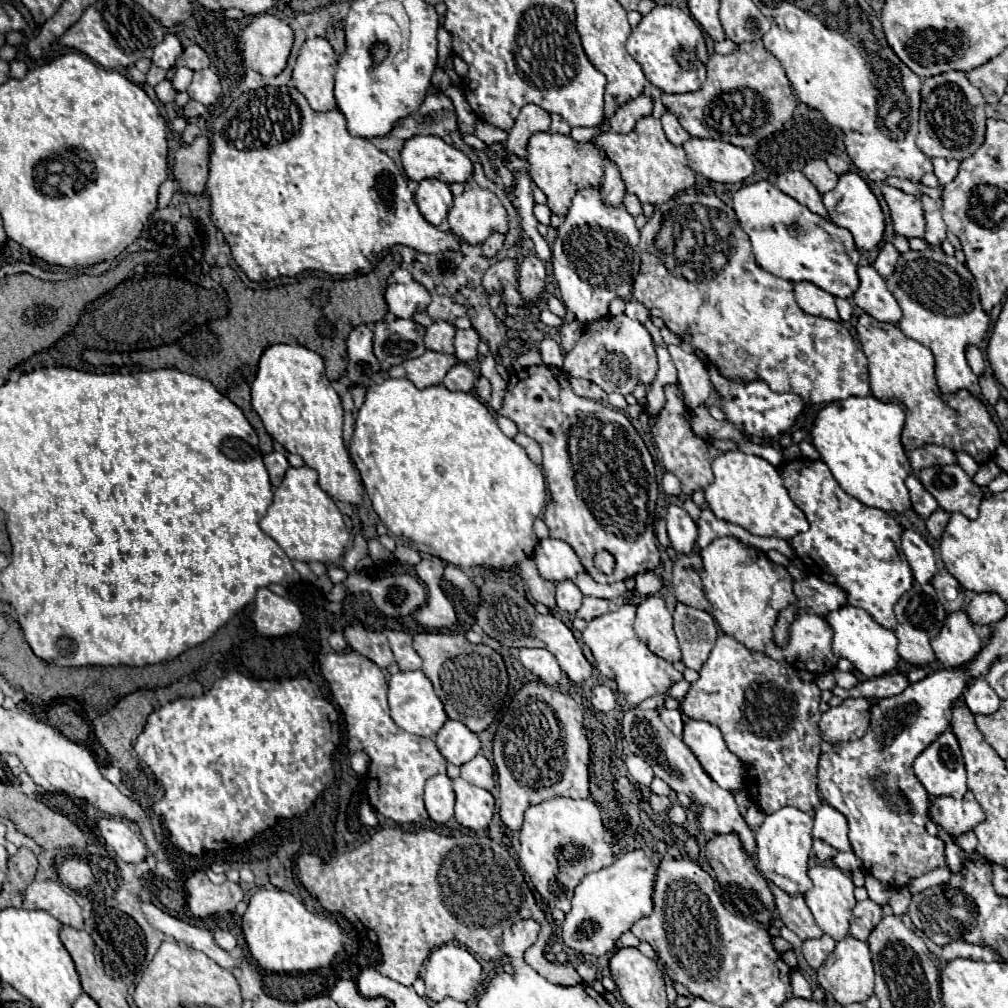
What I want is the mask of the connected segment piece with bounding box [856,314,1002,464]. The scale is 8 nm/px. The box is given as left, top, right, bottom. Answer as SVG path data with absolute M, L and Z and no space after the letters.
M860 314L856 332L862 352L868 358L872 394L884 402L900 402L908 408L902 430L902 446L906 452L924 444L936 444L948 446L954 452L962 450L980 464L992 458L996 448L1002 444L1002 438L986 404L966 390L944 396L948 402L942 400L934 378L934 356L926 346L906 338L896 324L878 322L868 314Z

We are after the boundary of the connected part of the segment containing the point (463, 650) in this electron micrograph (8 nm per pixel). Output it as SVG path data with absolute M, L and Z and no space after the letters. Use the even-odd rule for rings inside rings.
M414 634L414 650L422 656L422 672L434 684L450 720L466 724L472 732L484 732L496 718L508 694L508 672L502 656L486 644L472 644L462 634Z

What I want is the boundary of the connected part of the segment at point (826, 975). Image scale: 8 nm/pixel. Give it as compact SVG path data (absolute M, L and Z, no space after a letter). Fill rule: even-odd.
M846 936L844 940L836 942L836 950L816 970L816 978L818 978L818 984L824 988L824 992L828 992L840 1006L846 1006L852 1002L866 1002L874 992L874 970L872 970L868 944L854 940L852 936Z

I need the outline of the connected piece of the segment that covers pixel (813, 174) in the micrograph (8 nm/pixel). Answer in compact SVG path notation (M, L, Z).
M810 160L810 162L806 162L802 172L816 186L816 190L820 194L832 190L836 186L836 182L838 182L838 176L828 168L828 164L824 160Z

